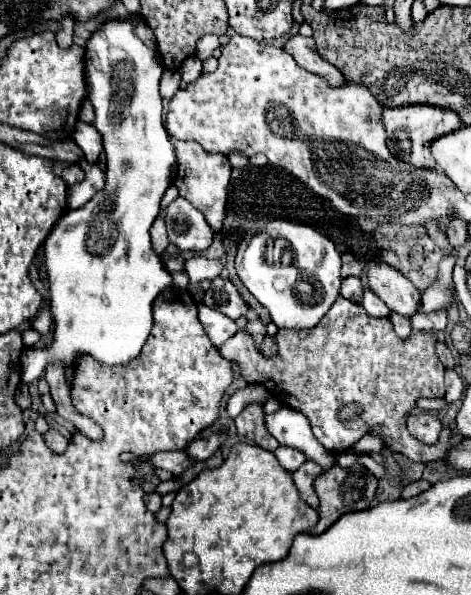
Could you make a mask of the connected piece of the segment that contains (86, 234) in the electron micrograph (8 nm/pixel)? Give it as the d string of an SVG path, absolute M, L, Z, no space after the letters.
M139 16L115 18L101 24L87 40L87 82L89 100L95 108L93 126L103 136L107 154L107 186L97 192L85 206L67 210L53 226L45 240L45 264L51 292L53 312L53 340L45 348L23 348L20 356L21 381L29 384L43 376L45 368L53 362L73 366L77 356L91 356L103 366L125 366L139 356L151 326L153 302L173 284L171 274L163 268L161 258L155 254L149 238L149 228L159 214L159 200L173 182L175 150L163 128L163 106L159 96L159 80L163 64L155 50L149 50L135 34Z

